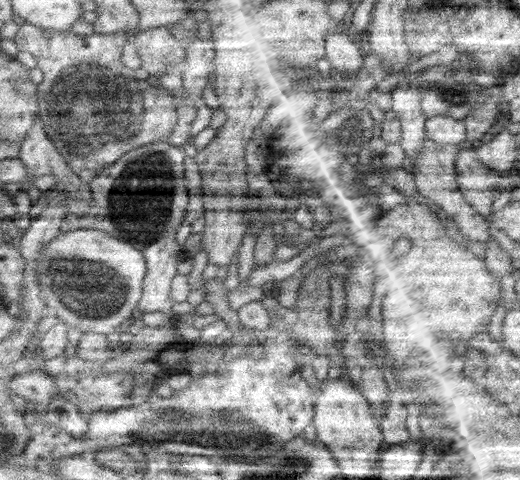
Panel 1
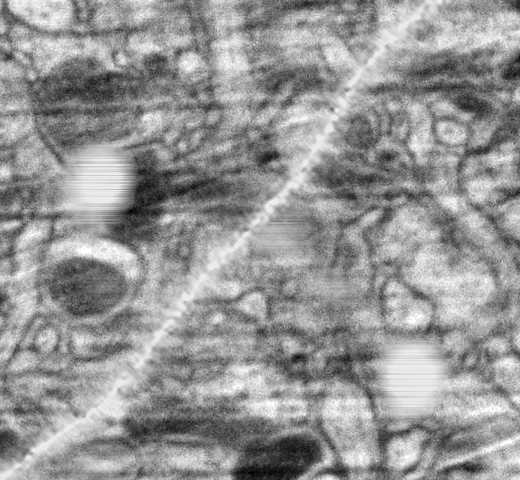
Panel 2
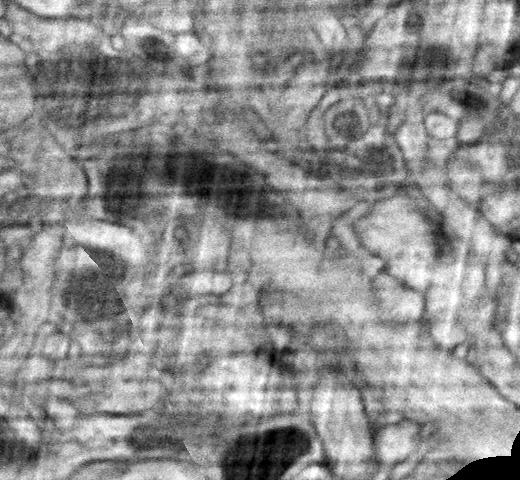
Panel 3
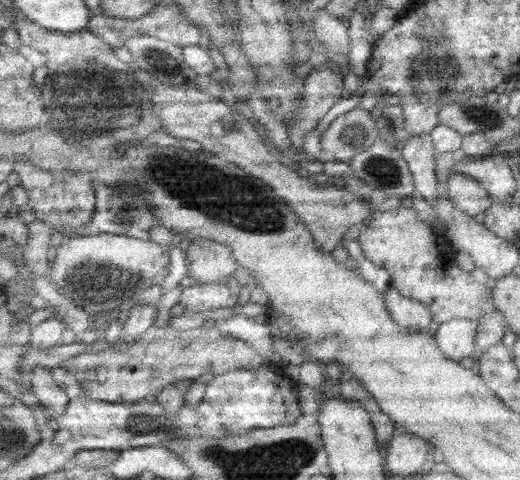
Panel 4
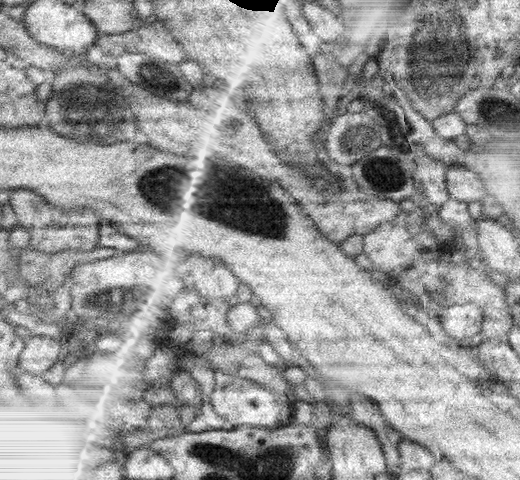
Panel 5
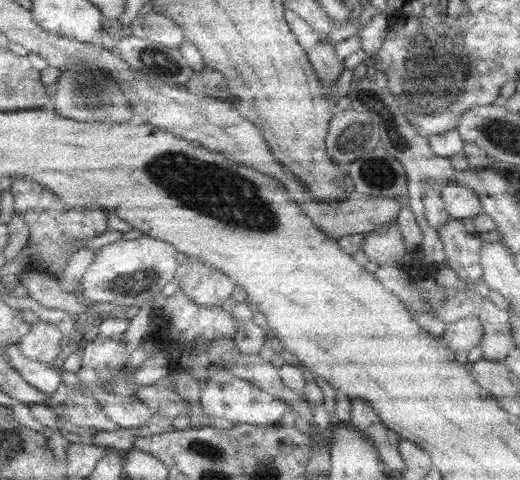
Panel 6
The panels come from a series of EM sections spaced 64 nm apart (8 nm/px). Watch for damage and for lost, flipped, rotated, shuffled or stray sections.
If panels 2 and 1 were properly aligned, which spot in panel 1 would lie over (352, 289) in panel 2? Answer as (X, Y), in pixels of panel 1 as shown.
(351, 300)

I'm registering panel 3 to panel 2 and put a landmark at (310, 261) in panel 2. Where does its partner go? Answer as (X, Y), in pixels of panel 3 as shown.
(299, 254)

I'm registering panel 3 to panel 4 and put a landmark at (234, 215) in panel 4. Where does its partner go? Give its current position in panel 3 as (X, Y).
(227, 203)

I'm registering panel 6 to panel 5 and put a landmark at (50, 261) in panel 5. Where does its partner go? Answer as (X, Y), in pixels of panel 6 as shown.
(53, 245)

